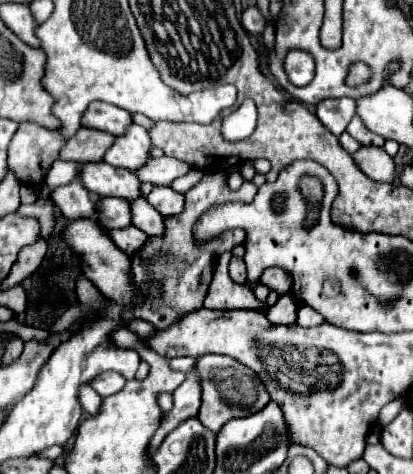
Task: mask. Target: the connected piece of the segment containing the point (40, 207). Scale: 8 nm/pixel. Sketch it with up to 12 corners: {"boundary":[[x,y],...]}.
{"boundary":[[38,198],[20,206],[18,214],[34,216],[42,224],[42,238],[48,242],[54,230],[52,198]]}

